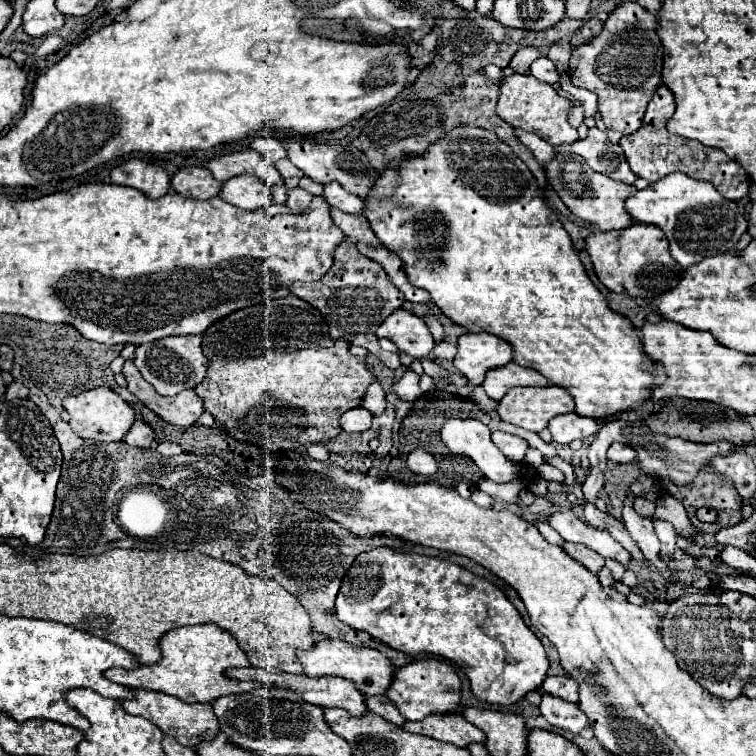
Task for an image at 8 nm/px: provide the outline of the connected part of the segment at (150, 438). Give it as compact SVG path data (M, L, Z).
M138 418L132 426L132 430L126 434L124 442L128 446L140 446L140 448L150 448L150 444L154 442L154 428L150 424L146 424L142 418Z

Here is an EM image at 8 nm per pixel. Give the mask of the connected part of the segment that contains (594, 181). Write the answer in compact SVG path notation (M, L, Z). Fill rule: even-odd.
M558 152L556 158L546 166L546 176L552 188L562 198L562 202L570 208L570 212L578 216L580 220L596 226L596 230L610 232L610 230L628 228L632 224L632 216L624 208L624 202L628 196L636 192L636 186L616 182L600 172L592 172L592 168L588 168L588 164L580 160L580 156L570 154L570 152L564 152L564 154Z

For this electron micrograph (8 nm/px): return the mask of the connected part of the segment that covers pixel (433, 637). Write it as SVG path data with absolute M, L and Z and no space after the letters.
M374 548L358 554L342 580L336 598L336 616L354 630L364 630L394 650L406 654L434 654L450 660L468 676L472 694L488 704L514 704L528 692L538 690L546 678L546 650L538 636L524 624L520 612L512 606L506 594L492 582L474 576L448 560L390 548Z

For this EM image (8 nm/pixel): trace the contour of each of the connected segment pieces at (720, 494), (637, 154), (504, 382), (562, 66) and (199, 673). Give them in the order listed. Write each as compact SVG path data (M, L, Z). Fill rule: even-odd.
M702 468L702 470L698 472L698 476L696 476L696 480L694 480L692 486L682 486L682 488L678 488L678 486L672 484L670 480L664 480L664 486L668 488L668 492L670 492L676 500L680 500L680 502L684 504L690 522L692 522L700 532L704 532L704 536L698 536L698 538L696 538L696 544L698 544L700 548L704 548L704 546L714 546L714 544L716 544L716 542L714 542L714 534L716 534L720 528L724 528L724 526L734 526L734 524L740 522L740 504L742 504L740 494L736 492L736 488L734 488L734 484L732 484L730 480L720 480L720 476L716 476L716 472L712 472L712 468ZM704 506L714 508L714 510L718 512L718 520L716 520L714 524L706 524L706 522L700 522L700 520L698 520L696 512L698 512L700 508L704 508Z
M662 84L648 104L642 126L634 134L622 136L622 140L620 140L620 146L626 154L626 160L632 168L632 172L640 178L646 178L648 182L662 180L664 176L668 176L672 172L684 172L696 180L712 182L714 188L728 200L740 200L744 196L748 196L750 176L744 172L744 168L740 164L736 164L734 160L730 160L722 150L708 148L696 140L688 140L688 138L676 136L676 134L670 134L666 130L666 122L672 118L672 114L674 114L674 96L668 90L668 86Z
M508 362L506 366L492 368L486 372L482 388L492 400L500 400L514 386L546 386L548 380L540 376L532 368L522 368L516 362Z
M566 40L556 42L556 44L550 46L550 50L548 50L548 58L554 62L558 74L566 74L566 72L568 72L568 60L570 60L570 56L572 56L572 46L570 46L570 42L566 42Z
M200 624L200 626L182 626L166 632L158 646L162 650L162 658L150 666L138 666L132 670L112 668L104 672L104 678L122 684L126 688L144 688L144 690L158 690L164 694L172 694L184 702L212 702L218 696L226 694L238 694L248 692L256 688L256 682L240 682L224 678L224 670L232 666L248 666L246 654L238 648L232 634L226 630L212 626L212 624Z

